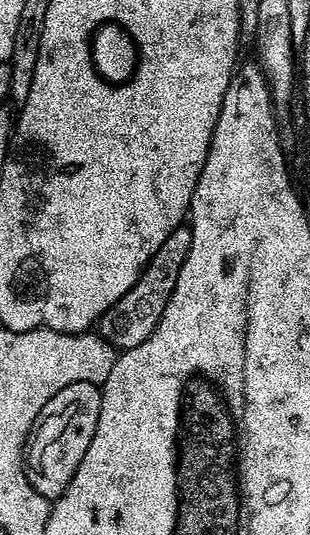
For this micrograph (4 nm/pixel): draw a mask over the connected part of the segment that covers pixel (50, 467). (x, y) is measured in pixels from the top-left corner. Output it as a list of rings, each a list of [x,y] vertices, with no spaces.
[[[94,382],[66,384],[36,417],[26,447],[26,469],[34,492],[43,498],[59,498],[66,492],[74,472],[78,472],[78,464],[82,464],[82,456],[86,456],[86,448],[90,448],[90,440],[94,440],[98,428],[100,391],[101,387]]]

